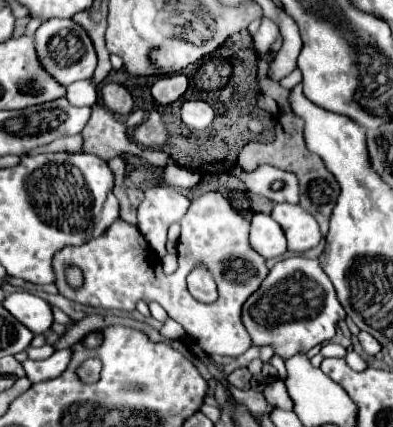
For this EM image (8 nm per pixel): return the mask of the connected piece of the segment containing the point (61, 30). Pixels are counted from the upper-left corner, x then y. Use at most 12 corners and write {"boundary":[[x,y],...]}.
{"boundary":[[53,18],[35,32],[43,70],[61,86],[91,78],[89,36]]}

